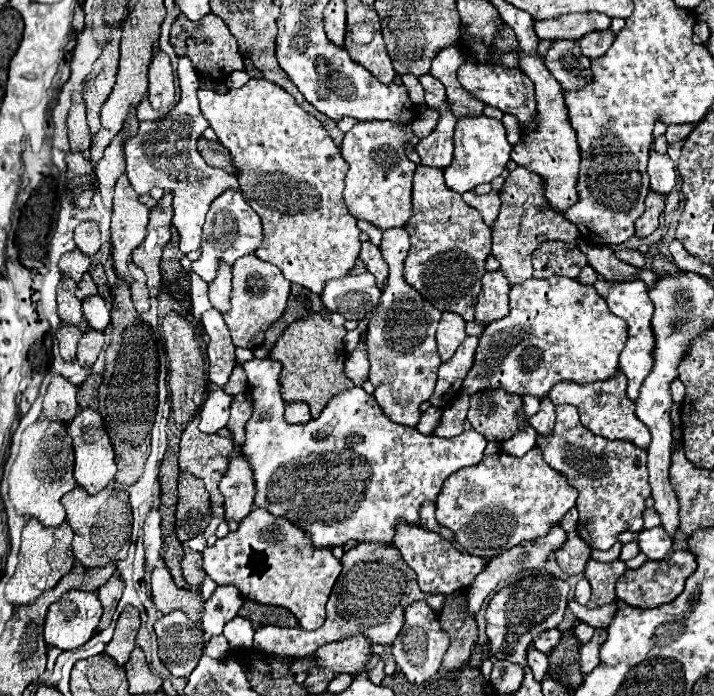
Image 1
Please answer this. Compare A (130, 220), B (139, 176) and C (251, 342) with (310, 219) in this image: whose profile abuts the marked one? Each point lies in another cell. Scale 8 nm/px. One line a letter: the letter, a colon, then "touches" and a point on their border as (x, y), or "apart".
A: apart
B: touches (200, 109)
C: touches (273, 265)

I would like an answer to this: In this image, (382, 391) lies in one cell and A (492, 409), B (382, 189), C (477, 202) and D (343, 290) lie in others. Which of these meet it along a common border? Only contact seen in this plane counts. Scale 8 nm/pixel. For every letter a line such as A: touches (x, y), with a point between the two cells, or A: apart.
A: apart
B: touches (393, 227)
C: apart
D: touches (378, 303)

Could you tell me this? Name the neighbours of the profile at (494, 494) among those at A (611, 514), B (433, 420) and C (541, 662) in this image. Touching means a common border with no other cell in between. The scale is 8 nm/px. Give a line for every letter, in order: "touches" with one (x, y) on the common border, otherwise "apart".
A: touches (560, 472)
B: apart
C: apart

